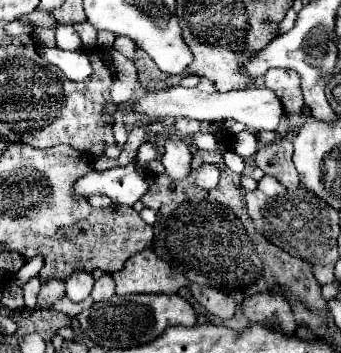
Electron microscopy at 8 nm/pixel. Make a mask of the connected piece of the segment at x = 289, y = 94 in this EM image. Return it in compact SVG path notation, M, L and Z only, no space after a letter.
M270 69L262 77L264 85L270 89L276 89L276 95L282 99L286 107L286 121L296 123L302 119L300 111L304 105L302 89L300 89L300 75L286 71L286 69Z

